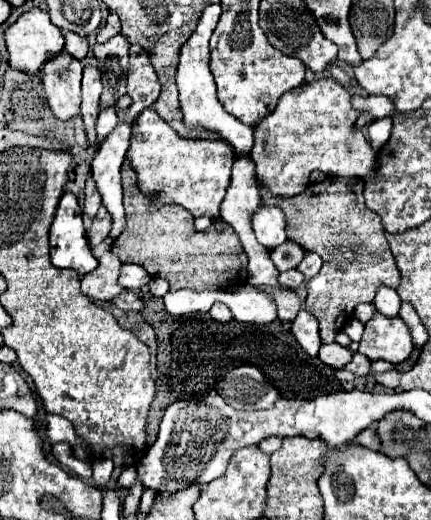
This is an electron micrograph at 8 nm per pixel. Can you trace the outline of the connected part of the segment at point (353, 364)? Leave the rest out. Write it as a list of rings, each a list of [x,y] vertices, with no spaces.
[[[353,353],[353,359],[343,369],[351,371],[353,375],[367,375],[367,357],[363,357],[361,353]]]

